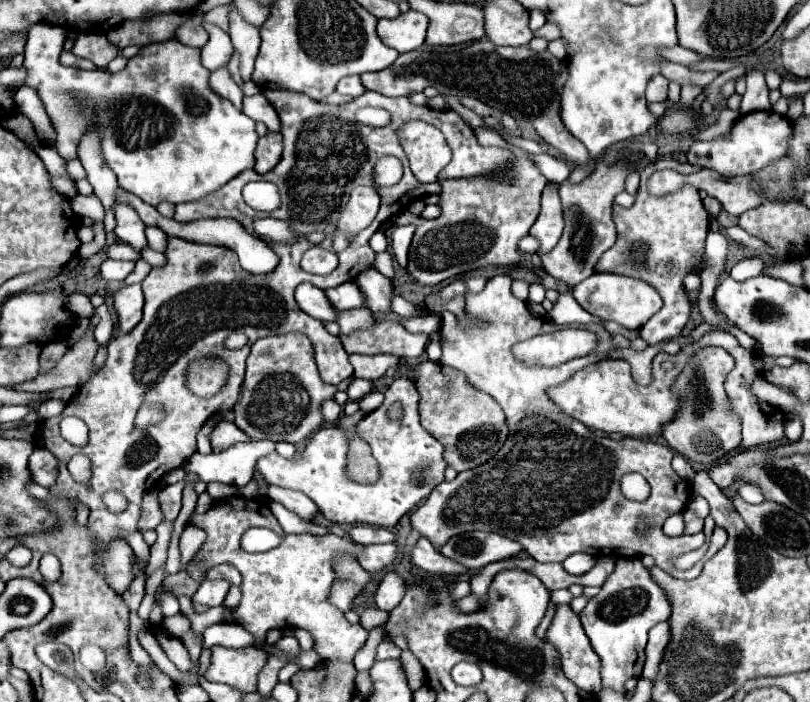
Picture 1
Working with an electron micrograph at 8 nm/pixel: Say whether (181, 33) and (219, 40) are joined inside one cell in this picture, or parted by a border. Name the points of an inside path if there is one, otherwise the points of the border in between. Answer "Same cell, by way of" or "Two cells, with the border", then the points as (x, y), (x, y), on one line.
Two cells, with the border (201, 49), (208, 43), (209, 40), (209, 34), (208, 31), (204, 28), (203, 21)

